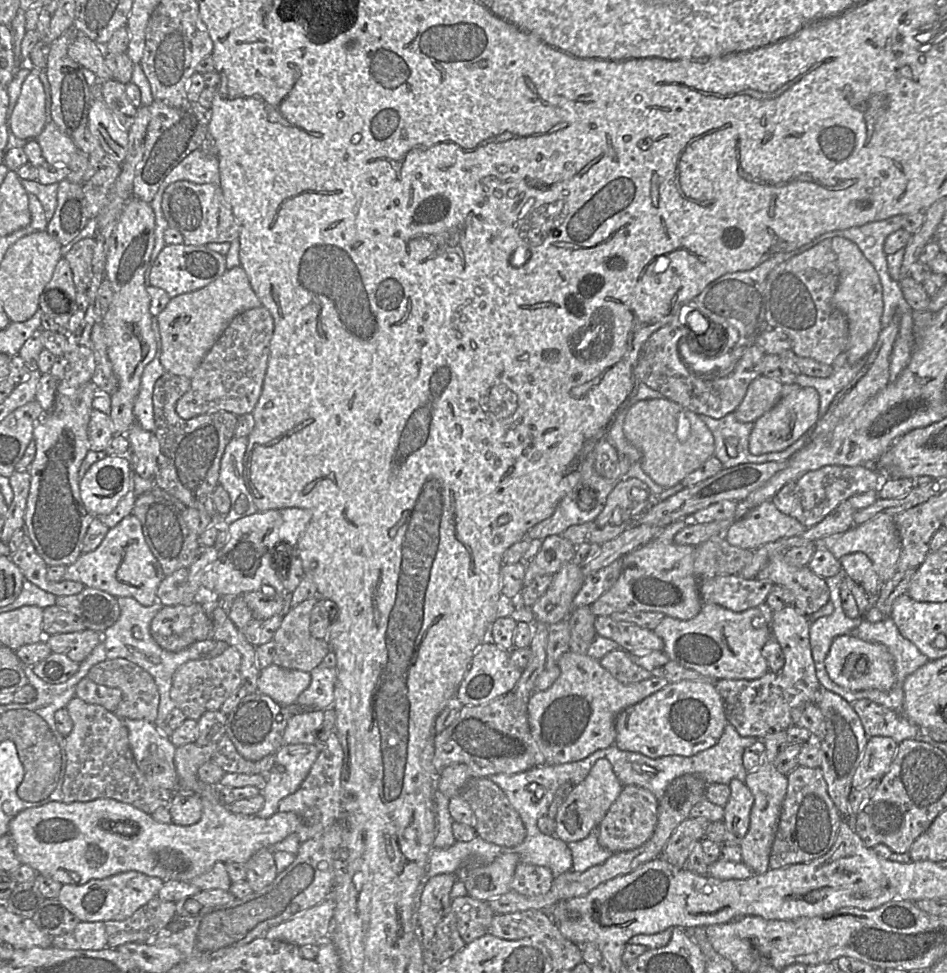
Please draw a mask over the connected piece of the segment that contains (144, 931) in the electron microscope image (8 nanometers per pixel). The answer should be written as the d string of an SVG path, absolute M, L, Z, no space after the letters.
M155 897L125 920L105 922L106 947L117 948L129 942L154 942L160 933L166 931L175 916L175 902Z

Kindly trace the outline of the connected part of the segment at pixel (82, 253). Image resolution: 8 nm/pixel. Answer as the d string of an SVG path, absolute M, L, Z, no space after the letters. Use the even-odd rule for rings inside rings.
M84 238L66 254L77 292L85 292L93 277L92 258L96 245L95 238Z

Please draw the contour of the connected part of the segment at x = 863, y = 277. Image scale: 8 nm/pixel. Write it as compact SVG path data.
M843 237L831 239L831 248L837 257L839 280L832 297L832 304L841 311L848 322L846 354L851 364L860 362L874 348L881 330L883 315L882 286L873 265L865 258L858 246Z

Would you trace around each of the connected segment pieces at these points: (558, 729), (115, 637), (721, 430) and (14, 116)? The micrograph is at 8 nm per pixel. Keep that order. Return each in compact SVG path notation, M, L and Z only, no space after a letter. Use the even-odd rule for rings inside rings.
M570 650L560 657L558 667L560 669L558 679L549 688L533 692L527 704L530 733L544 757L544 764L540 766L577 762L597 750L614 745L615 721L618 714L669 684L665 679L654 676L635 684L622 684L601 666L599 660L591 658L586 653L580 654Z
M119 597L117 599L120 606L120 616L112 626L100 633L106 647L107 658L127 659L151 674L159 692L156 722L165 723L168 715L175 708L175 703L170 696L174 672L179 666L190 660L208 656L213 650L216 641L212 639L198 641L179 652L164 650L157 644L150 632L151 621L163 606L158 601L151 606L143 606L133 597Z
M731 412L720 419L699 415L707 425L714 437L714 456L717 457L724 468L734 467L746 463L764 463L771 461L788 460L795 452L803 448L809 441L809 432L798 439L794 444L780 452L770 452L761 455L753 455L749 451L749 437L753 423L744 423L737 420L735 413ZM737 438L737 456L730 457L727 453L726 440Z
M37 69L24 80L9 117L9 129L22 140L36 140L47 123L46 96Z

